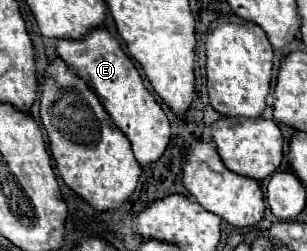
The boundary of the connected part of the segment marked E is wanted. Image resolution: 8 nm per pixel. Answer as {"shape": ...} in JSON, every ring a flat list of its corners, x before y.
{"shape":[[104,27,92,29,82,41,58,41,56,55,78,75,82,77,98,95,106,113,114,125,128,137,132,143,134,157,146,165,162,157,170,141,170,123,166,113,160,109,152,93,144,87,144,81,134,65,134,61,120,49,116,37,112,37]]}

